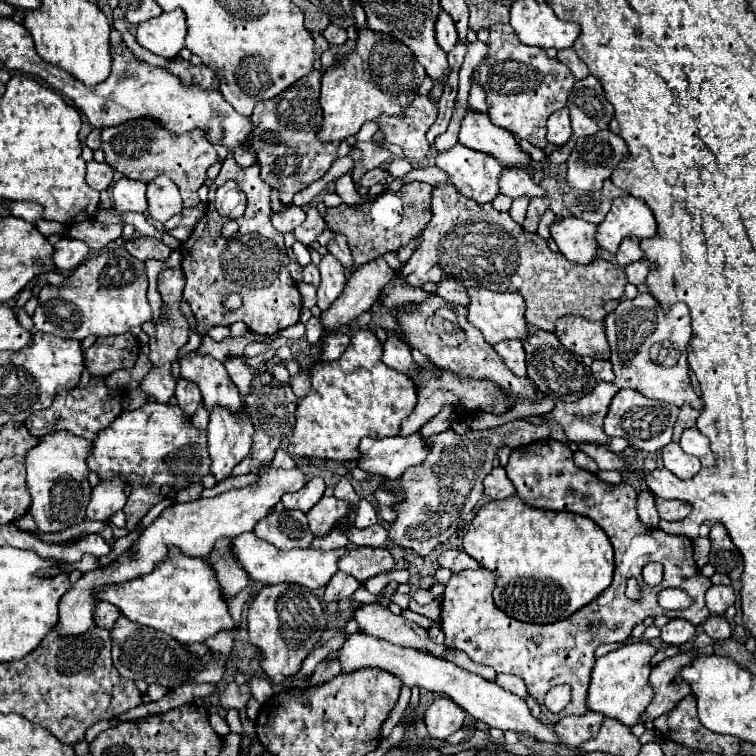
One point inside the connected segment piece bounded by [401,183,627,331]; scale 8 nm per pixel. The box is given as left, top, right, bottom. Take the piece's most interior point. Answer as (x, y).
(474, 244)

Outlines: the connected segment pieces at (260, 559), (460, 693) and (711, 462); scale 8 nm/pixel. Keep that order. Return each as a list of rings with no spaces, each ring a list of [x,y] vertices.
[[[245,533],[233,539],[233,551],[245,571],[249,573],[251,581],[261,583],[261,585],[273,585],[273,583],[297,583],[303,585],[311,591],[321,589],[329,583],[329,579],[339,571],[337,561],[351,549],[357,549],[359,546],[349,543],[343,549],[333,549],[333,551],[321,551],[321,549],[289,549],[289,551],[279,551],[273,545],[267,545],[265,541],[259,541],[253,533]]]
[[[353,633],[347,637],[345,645],[339,649],[339,659],[341,667],[345,671],[355,671],[355,669],[363,669],[363,667],[379,667],[383,671],[389,671],[393,675],[397,675],[405,685],[409,687],[419,687],[431,693],[441,693],[451,697],[461,709],[465,709],[473,719],[485,721],[489,727],[497,727],[501,731],[515,731],[515,733],[523,733],[529,739],[535,741],[543,741],[543,743],[553,743],[553,745],[561,745],[559,735],[543,721],[535,719],[527,707],[527,703],[505,691],[503,687],[499,687],[495,681],[487,681],[481,675],[463,671],[461,667],[433,657],[429,653],[411,649],[411,647],[401,647],[401,645],[393,645],[389,641],[383,639],[375,639],[371,635],[365,633]]]
[[[697,427],[685,429],[683,435],[681,435],[681,441],[679,441],[679,443],[681,443],[683,451],[689,453],[689,455],[695,455],[695,457],[701,461],[703,467],[715,467],[715,465],[717,465],[713,453],[711,453],[711,449],[709,449],[709,441],[707,441],[707,437],[701,435]]]

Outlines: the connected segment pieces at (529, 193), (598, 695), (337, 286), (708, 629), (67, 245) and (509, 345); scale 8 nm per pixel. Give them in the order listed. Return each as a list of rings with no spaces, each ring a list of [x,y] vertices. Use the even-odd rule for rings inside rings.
[[[505,169],[499,185],[501,185],[501,193],[511,197],[511,199],[517,199],[517,197],[535,199],[535,197],[547,195],[545,189],[537,187],[533,183],[533,179],[529,177],[529,173],[523,171],[523,169]]]
[[[635,641],[619,647],[617,651],[599,657],[591,671],[591,683],[587,691],[587,709],[597,711],[605,717],[617,719],[623,725],[637,725],[643,709],[651,703],[651,685],[647,681],[651,673],[651,657],[657,649],[647,641]]]
[[[323,255],[319,271],[321,271],[321,285],[317,289],[317,305],[321,311],[327,311],[345,287],[343,265],[333,255]]]
[[[711,615],[707,621],[703,621],[701,627],[711,639],[727,639],[727,637],[731,637],[731,627],[729,627],[725,617]]]
[[[59,239],[53,249],[53,265],[61,271],[73,271],[89,253],[89,247],[79,239]]]
[[[499,341],[495,343],[493,347],[503,363],[517,375],[517,377],[525,377],[527,371],[525,371],[525,353],[523,353],[523,343],[521,341]]]

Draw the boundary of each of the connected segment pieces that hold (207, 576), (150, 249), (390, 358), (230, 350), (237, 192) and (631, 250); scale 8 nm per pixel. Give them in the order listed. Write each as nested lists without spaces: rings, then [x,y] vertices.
[[[169,549],[167,557],[147,575],[119,585],[99,585],[93,591],[97,601],[119,607],[121,615],[133,623],[153,627],[181,643],[205,643],[219,631],[231,631],[233,619],[221,595],[213,569],[199,557],[187,557],[179,549]]]
[[[131,239],[125,243],[125,249],[141,261],[147,261],[147,259],[167,261],[171,255],[171,249],[163,241],[157,241],[157,239]]]
[[[387,337],[387,341],[383,343],[381,361],[385,365],[397,369],[399,373],[405,373],[407,377],[411,375],[411,369],[415,369],[415,361],[411,357],[411,347],[397,337]]]
[[[247,333],[247,337],[229,337],[229,339],[223,339],[223,341],[213,341],[211,337],[207,337],[207,335],[203,335],[203,339],[201,339],[201,345],[199,345],[199,355],[203,355],[203,353],[207,353],[207,355],[213,355],[217,361],[227,361],[227,359],[231,359],[231,357],[239,357],[239,355],[243,355],[243,349],[245,349],[245,345],[247,343],[251,343],[251,341],[261,341],[263,337],[259,337],[259,335],[251,335],[251,333]]]
[[[219,187],[217,189],[215,207],[223,217],[239,219],[245,211],[245,203],[247,203],[247,199],[239,187]]]
[[[627,237],[627,239],[623,239],[615,257],[617,257],[617,263],[623,265],[623,267],[629,265],[629,263],[641,261],[641,259],[643,259],[643,251],[641,251],[641,247],[639,247],[639,239],[637,239],[637,237]]]

